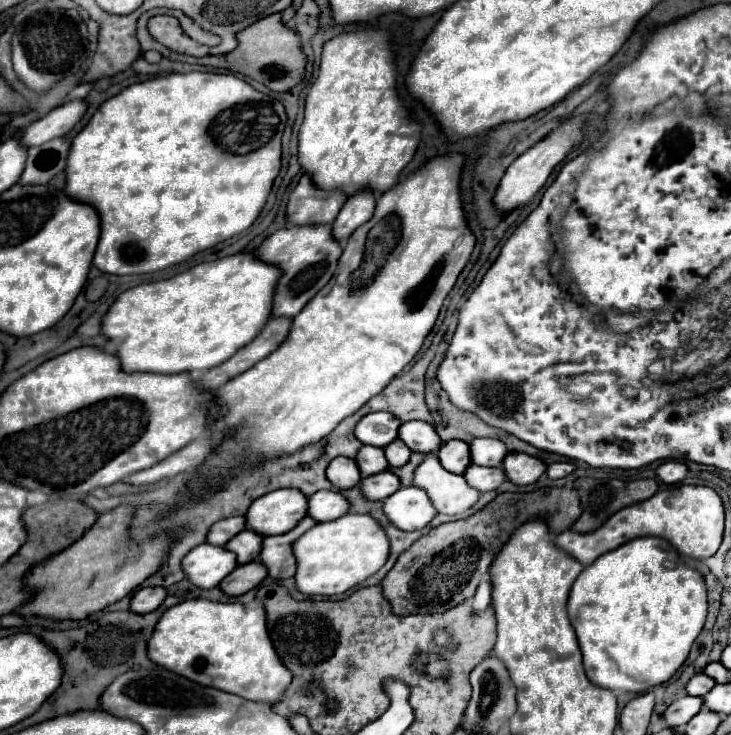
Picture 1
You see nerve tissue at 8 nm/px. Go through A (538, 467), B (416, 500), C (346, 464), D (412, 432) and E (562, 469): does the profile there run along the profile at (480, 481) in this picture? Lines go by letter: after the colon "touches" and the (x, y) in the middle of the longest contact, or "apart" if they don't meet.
A: touches (505, 473)
B: apart
C: apart
D: apart
E: apart

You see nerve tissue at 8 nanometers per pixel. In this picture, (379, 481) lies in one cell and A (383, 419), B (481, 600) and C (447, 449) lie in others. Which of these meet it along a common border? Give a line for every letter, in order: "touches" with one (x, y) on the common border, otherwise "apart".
A: apart
B: apart
C: apart

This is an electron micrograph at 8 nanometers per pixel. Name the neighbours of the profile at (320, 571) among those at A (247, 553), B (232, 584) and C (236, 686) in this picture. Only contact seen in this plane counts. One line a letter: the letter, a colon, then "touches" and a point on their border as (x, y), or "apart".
A: apart
B: apart
C: apart

